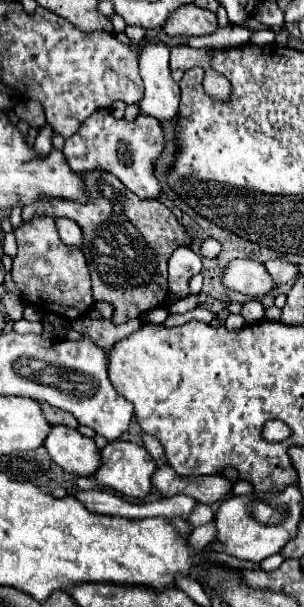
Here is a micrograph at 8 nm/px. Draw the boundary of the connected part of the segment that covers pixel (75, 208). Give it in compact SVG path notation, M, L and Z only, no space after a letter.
M104 170L84 172L82 182L88 194L86 204L64 198L36 200L22 208L22 220L34 216L66 216L82 228L82 252L88 262L94 300L110 302L114 306L112 320L122 324L158 308L158 304L166 300L168 258L178 246L190 246L192 232L186 230L162 202L134 196L116 176Z

